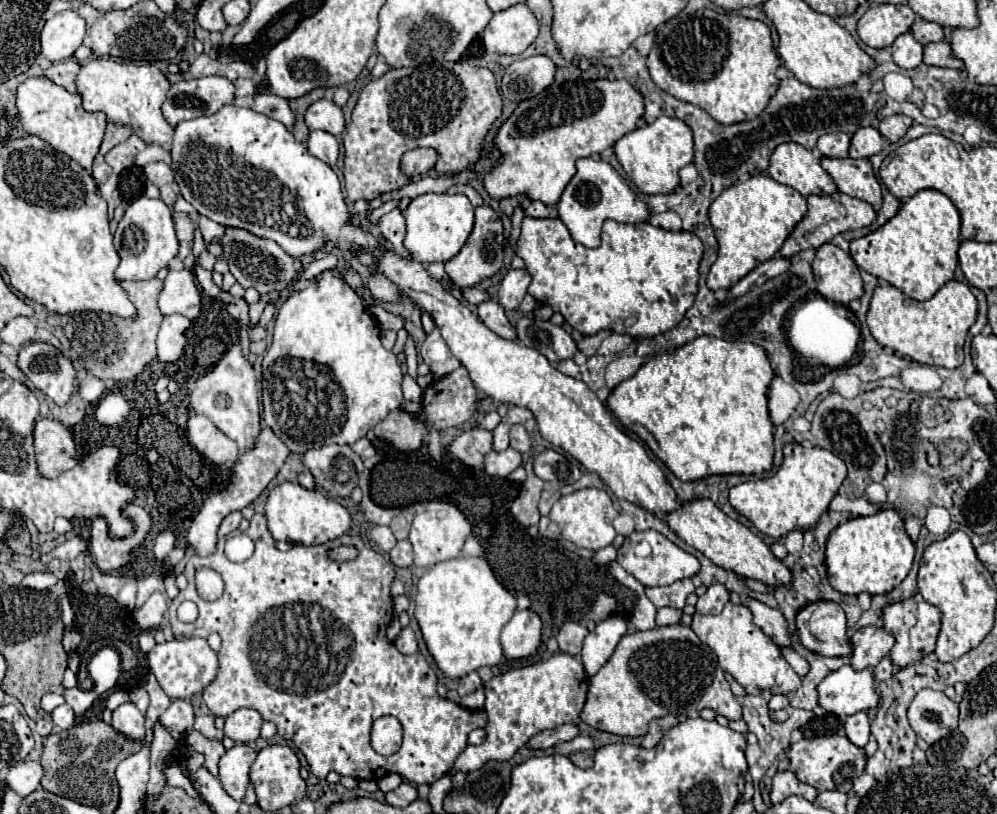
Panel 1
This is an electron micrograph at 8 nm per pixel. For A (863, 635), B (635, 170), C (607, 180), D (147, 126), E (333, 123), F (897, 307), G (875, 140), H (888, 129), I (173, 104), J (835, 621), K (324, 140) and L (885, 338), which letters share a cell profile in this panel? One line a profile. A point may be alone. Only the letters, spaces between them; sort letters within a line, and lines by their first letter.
A
B
C
D
E
F L
G
H
I
J
K

